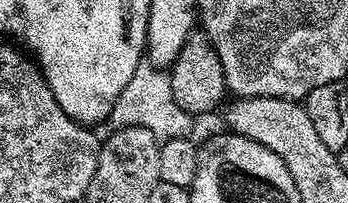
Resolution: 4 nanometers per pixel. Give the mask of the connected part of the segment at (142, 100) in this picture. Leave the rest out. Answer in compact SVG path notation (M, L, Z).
M144 60L113 104L113 110L105 121L105 128L108 133L113 133L131 125L141 126L151 131L155 140L163 143L169 138L190 135L193 132L193 123L195 122L191 113L182 110L176 102L170 75L164 69Z

